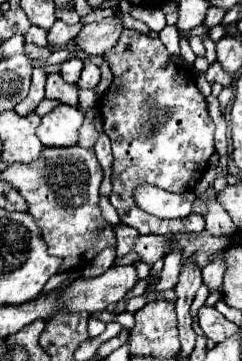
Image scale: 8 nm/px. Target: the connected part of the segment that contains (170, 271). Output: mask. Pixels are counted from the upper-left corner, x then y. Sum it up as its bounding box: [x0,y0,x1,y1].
[145,252,182,294]

